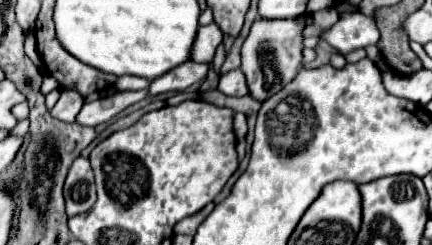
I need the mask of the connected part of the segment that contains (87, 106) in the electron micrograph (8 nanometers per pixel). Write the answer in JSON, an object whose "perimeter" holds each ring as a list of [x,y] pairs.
{"perimeter":[[[139,90],[139,92],[119,92],[113,96],[105,96],[99,98],[95,102],[85,102],[81,112],[77,114],[77,124],[81,126],[99,126],[109,122],[113,116],[117,116],[121,110],[125,110],[127,106],[147,98],[147,90]]]}

